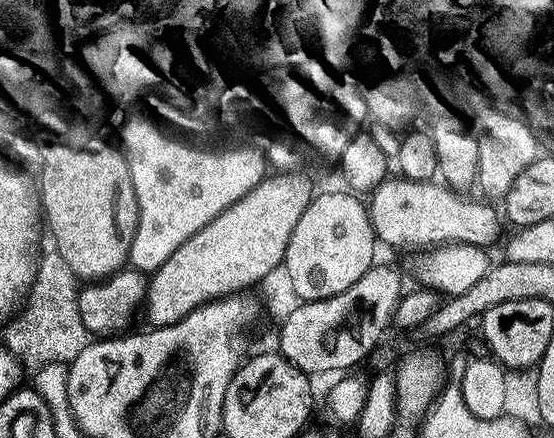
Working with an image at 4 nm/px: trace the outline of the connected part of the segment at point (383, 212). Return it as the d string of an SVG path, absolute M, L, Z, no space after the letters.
M388 177L371 192L372 204L367 204L366 214L375 238L379 242L381 239L388 247L401 247L411 253L420 253L449 243L490 248L491 243L499 237L502 224L497 208L495 211L484 203L475 203L460 195L463 194L436 181L416 183L412 179Z

